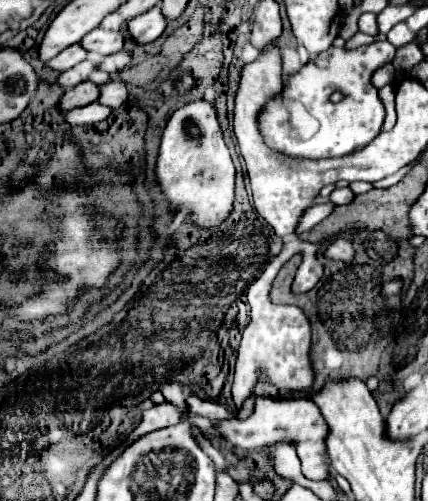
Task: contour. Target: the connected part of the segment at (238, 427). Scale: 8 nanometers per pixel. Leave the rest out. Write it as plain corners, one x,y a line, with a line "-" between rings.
258,396
256,408
246,420
224,418
214,420
214,430
232,446
248,450
248,452
264,452
282,440
290,440
296,444
298,456
302,460
302,474
310,480
326,480
328,464
324,460
324,438
326,438
326,422
320,416
320,410
306,398
268,398

